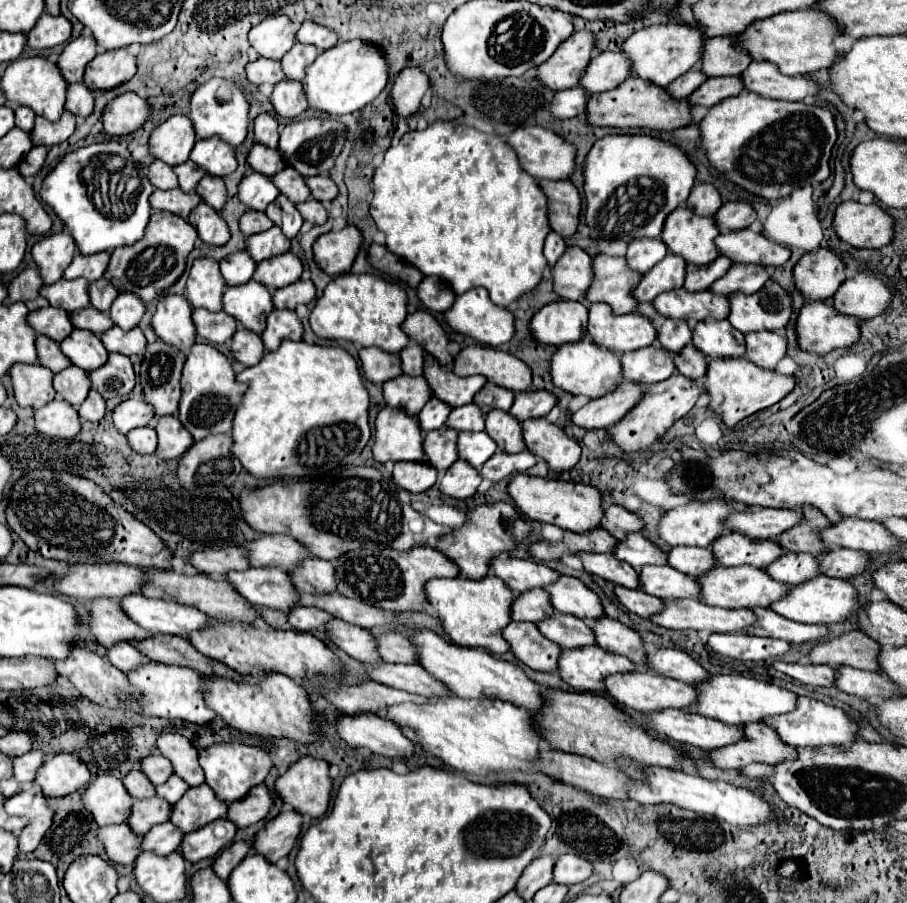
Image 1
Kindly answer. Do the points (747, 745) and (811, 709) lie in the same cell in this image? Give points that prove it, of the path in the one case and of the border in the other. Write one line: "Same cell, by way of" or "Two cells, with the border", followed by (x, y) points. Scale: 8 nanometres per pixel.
Two cells, with the border (764, 721), (774, 728), (784, 744), (797, 749)

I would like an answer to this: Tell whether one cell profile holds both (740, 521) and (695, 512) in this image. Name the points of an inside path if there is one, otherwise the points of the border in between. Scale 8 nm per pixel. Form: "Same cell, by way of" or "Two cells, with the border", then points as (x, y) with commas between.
Two cells, with the border (725, 532), (721, 525), (722, 518), (728, 517), (729, 513), (735, 511), (751, 510)

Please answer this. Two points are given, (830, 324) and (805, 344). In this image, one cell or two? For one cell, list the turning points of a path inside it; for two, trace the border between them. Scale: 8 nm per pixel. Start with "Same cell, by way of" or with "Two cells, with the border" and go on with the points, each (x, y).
Same cell, by way of (832, 327), (820, 346)

